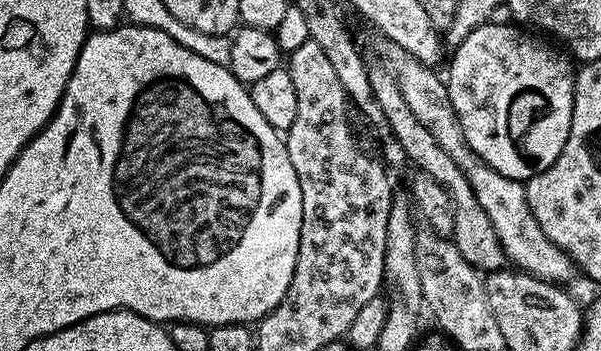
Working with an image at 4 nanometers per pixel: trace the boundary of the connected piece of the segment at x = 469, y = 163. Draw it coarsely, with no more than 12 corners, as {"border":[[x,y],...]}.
{"border":[[397,44],[382,61],[468,178],[506,257],[552,284],[577,274],[545,236],[526,185],[469,148],[446,81]]}

